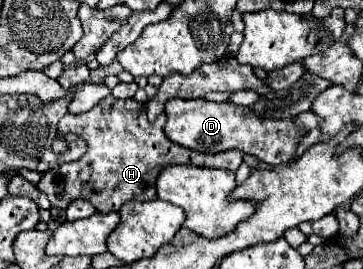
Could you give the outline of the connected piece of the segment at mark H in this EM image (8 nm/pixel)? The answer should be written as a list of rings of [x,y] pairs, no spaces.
[[[106,97],[86,113],[64,115],[60,123],[70,133],[82,137],[88,147],[86,153],[80,157],[80,161],[62,163],[60,167],[46,171],[42,175],[42,181],[37,184],[38,189],[50,197],[50,201],[58,195],[56,191],[62,185],[64,209],[70,205],[70,201],[76,199],[90,199],[100,213],[120,211],[120,207],[132,199],[152,201],[156,197],[154,181],[166,165],[180,163],[180,165],[196,165],[208,169],[226,169],[234,173],[242,163],[242,153],[238,153],[236,149],[218,153],[214,157],[206,157],[204,153],[194,153],[192,149],[182,149],[180,145],[172,145],[172,141],[166,141],[164,135],[166,115],[162,113],[154,123],[148,123],[146,105],[134,99]]]

